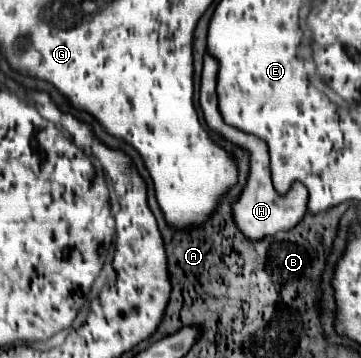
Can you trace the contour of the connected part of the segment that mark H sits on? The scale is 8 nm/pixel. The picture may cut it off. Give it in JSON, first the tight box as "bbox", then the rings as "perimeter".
{"bbox":[199,55,307,243],"perimeter":[[[205,55],[203,75],[201,75],[201,95],[199,95],[199,105],[201,105],[201,111],[203,111],[203,119],[205,119],[205,123],[207,123],[209,129],[213,129],[215,133],[219,133],[229,143],[233,143],[237,147],[243,147],[249,153],[249,175],[247,175],[247,181],[245,181],[243,191],[237,197],[237,201],[231,203],[233,223],[253,243],[263,241],[265,237],[271,237],[271,235],[275,235],[279,231],[291,231],[291,229],[297,227],[297,223],[305,215],[305,209],[307,209],[307,189],[303,189],[303,185],[293,185],[291,193],[287,193],[287,195],[275,193],[275,189],[271,185],[271,175],[269,175],[267,145],[263,145],[263,141],[259,141],[257,137],[247,137],[247,133],[239,133],[237,129],[231,129],[229,125],[223,125],[221,113],[217,109],[215,73],[217,73],[215,59],[211,59],[209,55]]]}

